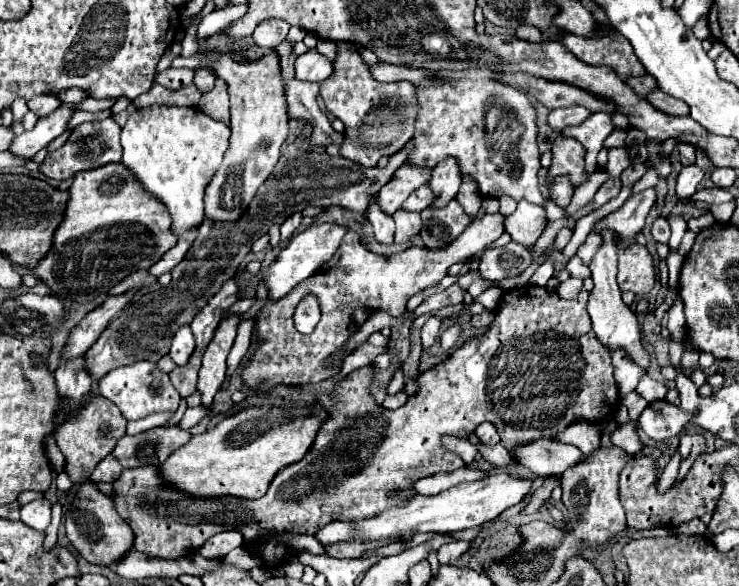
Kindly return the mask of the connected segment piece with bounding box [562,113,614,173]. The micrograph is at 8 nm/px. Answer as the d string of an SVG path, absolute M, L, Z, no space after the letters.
M592 113L586 121L582 121L576 127L566 127L562 134L566 137L578 139L586 147L586 171L594 171L596 155L602 149L606 137L614 131L612 119L608 113Z

